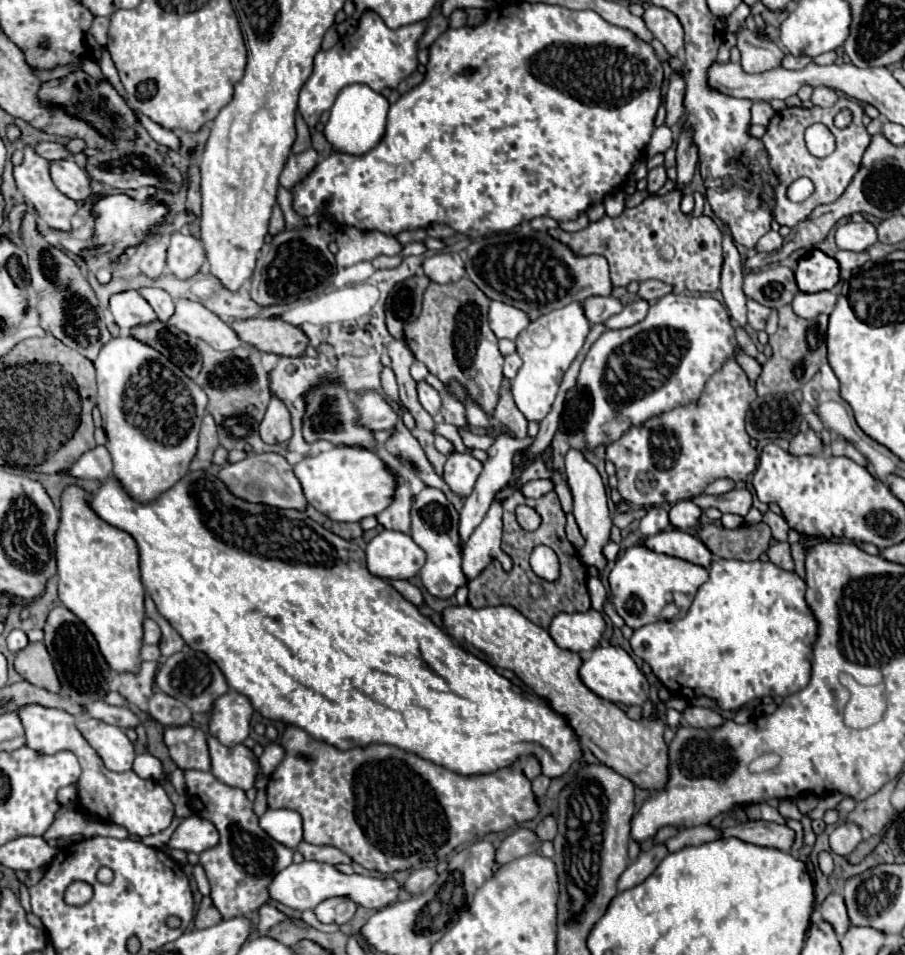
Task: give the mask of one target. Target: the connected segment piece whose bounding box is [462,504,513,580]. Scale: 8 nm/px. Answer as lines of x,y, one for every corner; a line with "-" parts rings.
492,504
480,526
462,548
462,572
468,580
476,578
488,566
488,562
494,559
502,564
505,571
511,570
512,560
502,551
501,542
502,506

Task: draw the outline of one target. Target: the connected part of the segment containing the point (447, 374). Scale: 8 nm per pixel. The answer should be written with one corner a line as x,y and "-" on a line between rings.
468,276
452,284
430,282
424,292
422,312
414,322
406,324
404,340
430,374
442,382
462,382
476,402
492,412
498,402
504,358
498,350
498,338
488,326
488,304
490,298

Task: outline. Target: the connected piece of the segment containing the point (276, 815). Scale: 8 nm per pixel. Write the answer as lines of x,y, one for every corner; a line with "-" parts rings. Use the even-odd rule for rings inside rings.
266,810
260,818
260,828
288,848
296,848
302,840
302,818
294,810

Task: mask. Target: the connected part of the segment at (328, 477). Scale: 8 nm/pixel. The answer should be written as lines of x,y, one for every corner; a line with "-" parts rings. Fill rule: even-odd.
354,446
330,448
314,458
304,458
294,466
294,474
302,484
308,504
334,522
360,522
366,516
376,516
392,502
396,488
394,474
386,462
376,452

